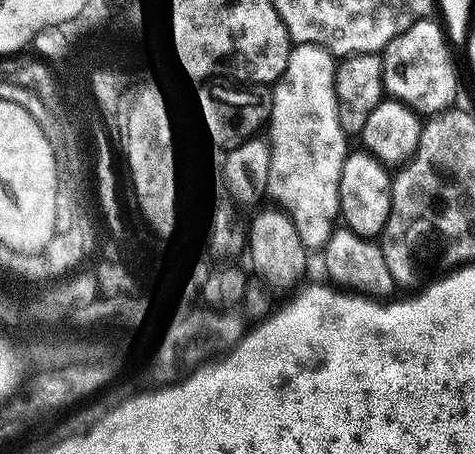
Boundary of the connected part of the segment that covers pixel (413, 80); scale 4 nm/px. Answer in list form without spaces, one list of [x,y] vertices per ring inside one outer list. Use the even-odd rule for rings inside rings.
[[[437,19],[417,20],[404,34],[392,38],[380,53],[383,89],[419,114],[445,113],[449,109],[446,107],[458,96],[458,72],[450,50],[447,33]]]

